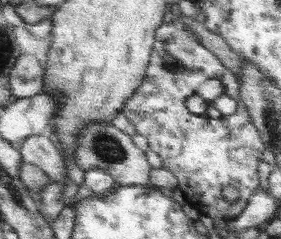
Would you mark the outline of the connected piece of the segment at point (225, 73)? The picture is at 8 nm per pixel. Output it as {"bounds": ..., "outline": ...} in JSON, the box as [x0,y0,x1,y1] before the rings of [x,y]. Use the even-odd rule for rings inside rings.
{"bounds":[123,21,264,222],"outline":[[[178,21],[164,23],[156,29],[155,49],[152,50],[151,64],[145,73],[137,92],[123,109],[126,118],[135,126],[137,133],[148,140],[149,149],[162,158],[163,167],[177,178],[177,188],[182,191],[186,203],[194,206],[201,215],[212,220],[223,219],[229,222],[237,217],[250,202],[254,192],[258,190],[258,164],[264,152],[264,142],[259,135],[259,129],[252,122],[247,106],[240,101],[239,81],[232,72],[224,66],[224,62],[199,41],[199,38],[188,35],[188,29]],[[209,78],[217,78],[225,86],[228,94],[237,100],[237,111],[228,116],[212,119],[207,114],[196,115],[186,107],[186,98],[195,94],[196,88]],[[233,186],[240,193],[236,202],[223,199],[222,188]]]}

